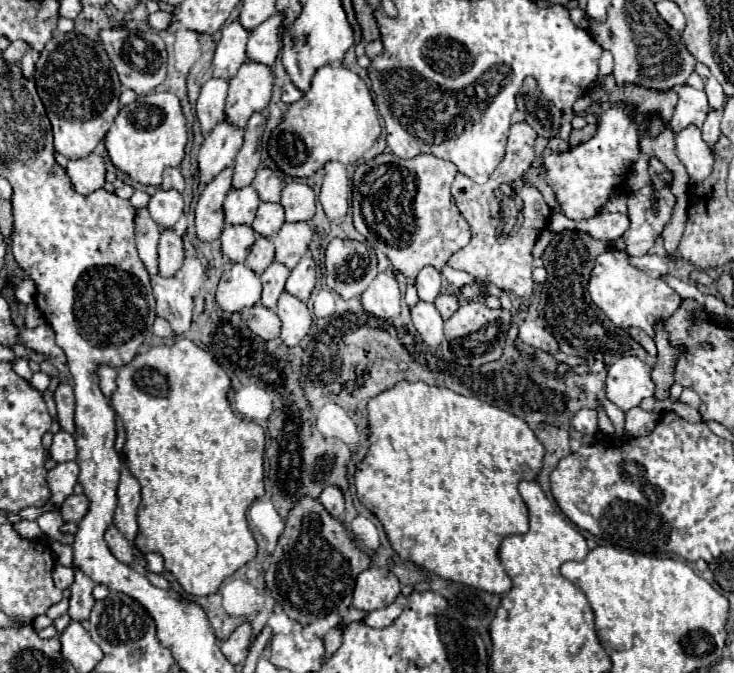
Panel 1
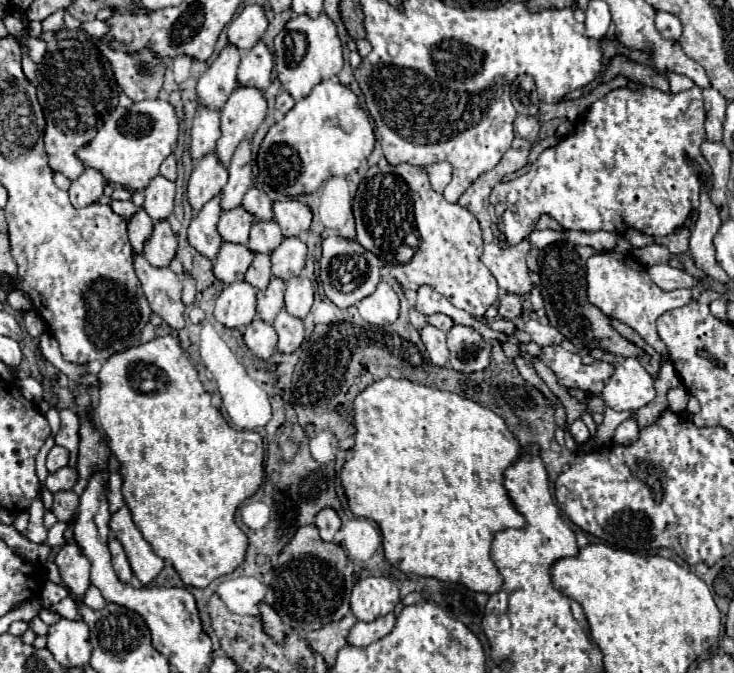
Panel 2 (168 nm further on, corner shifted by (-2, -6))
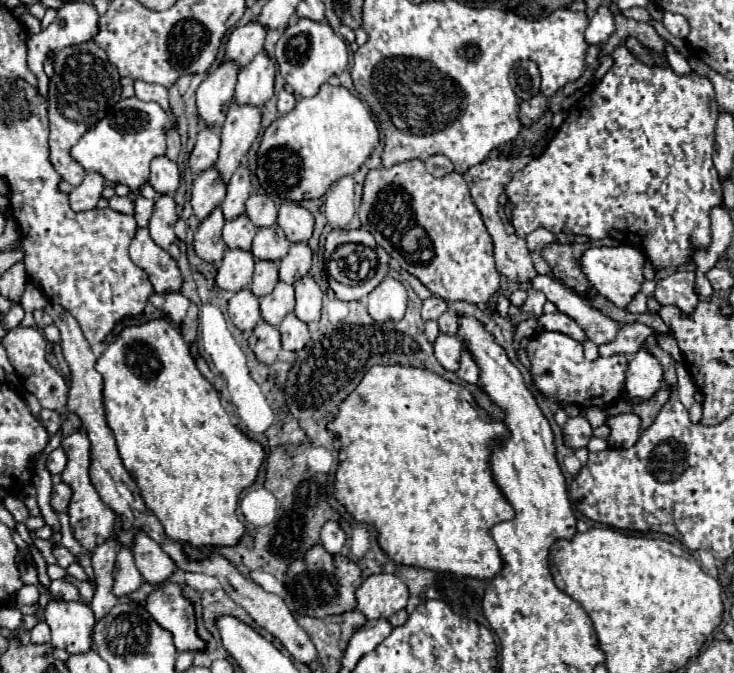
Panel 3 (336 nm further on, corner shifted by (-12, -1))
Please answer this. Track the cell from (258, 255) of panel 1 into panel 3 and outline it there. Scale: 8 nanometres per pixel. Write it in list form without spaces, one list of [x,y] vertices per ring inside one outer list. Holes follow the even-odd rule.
[[[256,261],[254,281],[252,281],[252,293],[262,297],[272,293],[274,285],[278,283],[278,265],[274,261]]]

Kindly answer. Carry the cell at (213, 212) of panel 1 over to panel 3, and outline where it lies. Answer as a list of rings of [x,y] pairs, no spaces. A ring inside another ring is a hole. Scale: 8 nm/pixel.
[[[216,207],[198,227],[194,233],[194,249],[200,259],[210,261],[214,265],[220,265],[226,245],[222,239],[222,227],[224,227],[224,213],[220,207]]]

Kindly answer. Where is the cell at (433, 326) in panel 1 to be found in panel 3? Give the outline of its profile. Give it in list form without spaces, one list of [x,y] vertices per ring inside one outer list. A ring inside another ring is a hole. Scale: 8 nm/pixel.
[[[440,333],[434,341],[434,355],[440,361],[440,365],[446,367],[446,371],[456,371],[458,369],[460,349],[462,349],[462,343],[456,335]]]

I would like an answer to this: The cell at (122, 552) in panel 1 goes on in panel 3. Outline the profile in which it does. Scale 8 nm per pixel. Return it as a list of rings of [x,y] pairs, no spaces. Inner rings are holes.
[[[122,545],[116,557],[116,569],[114,569],[114,595],[122,597],[122,595],[130,595],[132,591],[136,591],[142,585],[142,575],[134,565],[134,557],[128,545]]]

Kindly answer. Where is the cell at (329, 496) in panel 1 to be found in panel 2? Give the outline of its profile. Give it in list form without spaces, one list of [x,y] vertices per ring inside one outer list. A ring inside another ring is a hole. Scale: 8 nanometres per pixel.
[[[322,510],[322,514],[318,514],[318,518],[314,520],[320,538],[324,542],[334,542],[336,540],[336,532],[340,530],[340,518],[334,510]]]

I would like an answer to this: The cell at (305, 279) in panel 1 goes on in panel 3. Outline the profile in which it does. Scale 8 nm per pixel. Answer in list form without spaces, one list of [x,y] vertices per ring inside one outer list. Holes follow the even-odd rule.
[[[304,275],[300,281],[294,283],[296,289],[296,317],[312,323],[320,319],[320,307],[322,307],[322,291],[312,275]]]

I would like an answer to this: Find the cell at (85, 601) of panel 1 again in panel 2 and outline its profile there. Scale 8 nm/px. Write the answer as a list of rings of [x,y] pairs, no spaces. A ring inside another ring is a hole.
[[[66,544],[60,548],[60,552],[56,554],[56,566],[60,570],[62,580],[68,584],[68,588],[84,598],[84,592],[90,586],[90,562],[88,558],[82,554],[78,544]]]

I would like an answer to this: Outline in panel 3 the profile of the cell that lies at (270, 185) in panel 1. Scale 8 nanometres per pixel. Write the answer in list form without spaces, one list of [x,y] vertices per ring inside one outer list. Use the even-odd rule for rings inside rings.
[[[250,195],[246,201],[246,215],[256,227],[270,227],[276,223],[278,205],[268,195]]]

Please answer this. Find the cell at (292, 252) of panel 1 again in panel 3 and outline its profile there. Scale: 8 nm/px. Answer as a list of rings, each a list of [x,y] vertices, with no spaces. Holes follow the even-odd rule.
[[[292,243],[288,255],[280,261],[280,279],[286,283],[294,283],[310,271],[312,265],[312,249],[308,243]]]

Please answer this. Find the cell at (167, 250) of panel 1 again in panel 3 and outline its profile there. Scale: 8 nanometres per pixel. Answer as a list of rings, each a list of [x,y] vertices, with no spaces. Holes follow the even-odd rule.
[[[160,195],[156,199],[148,231],[150,237],[156,241],[156,245],[160,245],[162,249],[168,249],[176,241],[176,233],[174,233],[176,221],[178,221],[178,213],[174,199],[170,195]]]

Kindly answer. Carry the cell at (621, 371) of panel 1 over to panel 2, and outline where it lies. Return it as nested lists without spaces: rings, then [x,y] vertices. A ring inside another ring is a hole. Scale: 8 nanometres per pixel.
[[[626,358],[626,362],[620,364],[610,376],[602,392],[606,406],[614,410],[636,410],[646,402],[652,402],[654,396],[654,378],[642,368],[636,358]]]

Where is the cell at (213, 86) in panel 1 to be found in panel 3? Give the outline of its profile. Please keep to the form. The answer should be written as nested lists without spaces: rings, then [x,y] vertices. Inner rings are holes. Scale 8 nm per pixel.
[[[202,125],[198,131],[198,141],[194,151],[190,153],[190,167],[194,173],[200,173],[216,163],[220,151],[220,131],[214,127]]]

